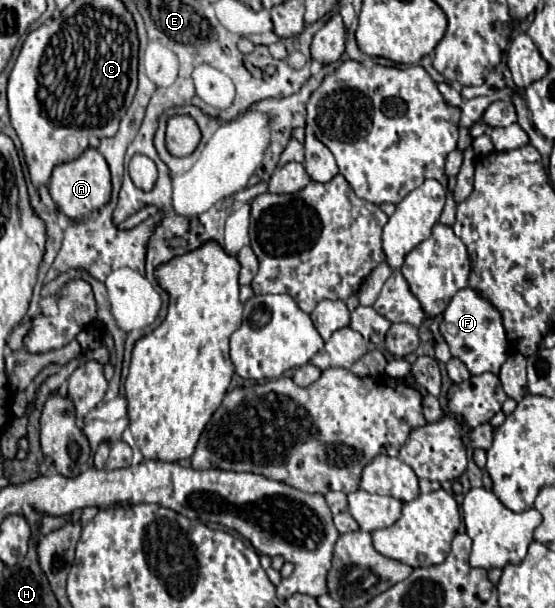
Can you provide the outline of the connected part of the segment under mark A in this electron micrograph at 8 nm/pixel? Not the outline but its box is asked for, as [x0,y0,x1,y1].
[50,146,112,220]

